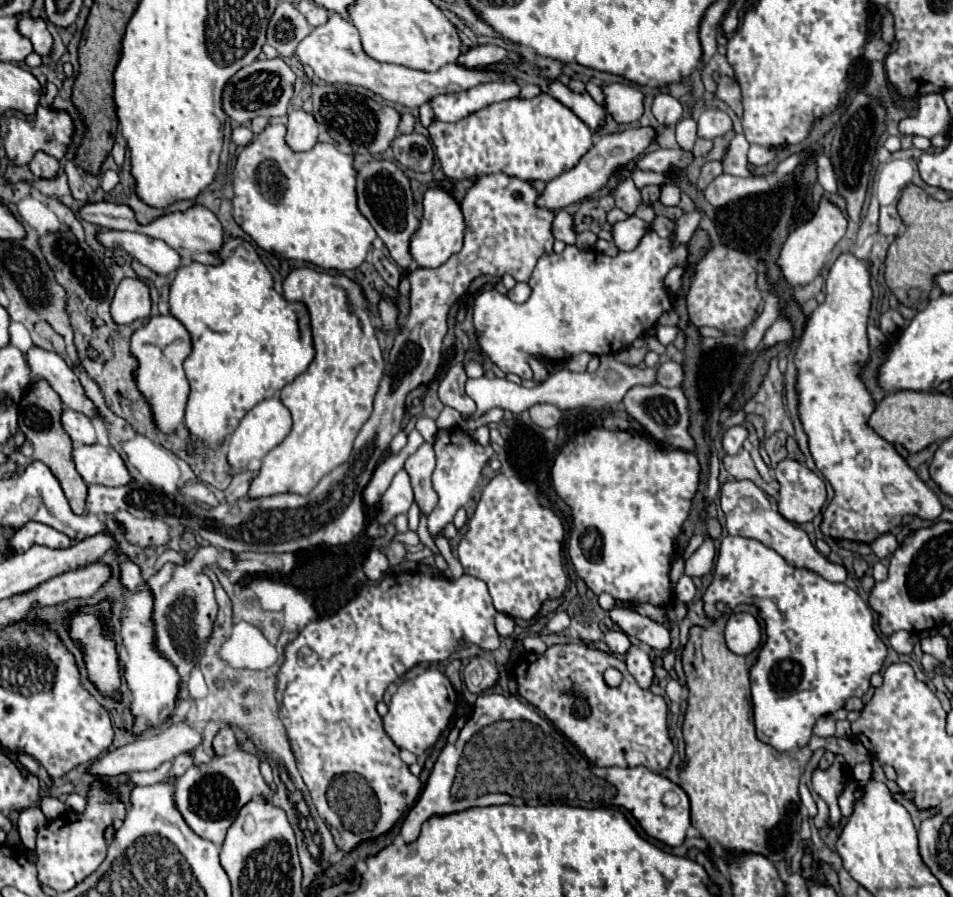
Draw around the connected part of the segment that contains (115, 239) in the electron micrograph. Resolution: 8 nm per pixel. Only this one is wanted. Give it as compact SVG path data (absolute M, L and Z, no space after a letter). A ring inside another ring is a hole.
M100 228L96 232L96 240L108 248L124 248L132 258L148 266L156 274L170 274L180 266L180 256L174 248L164 244L162 240L136 234L136 232L118 232L118 230L108 230Z

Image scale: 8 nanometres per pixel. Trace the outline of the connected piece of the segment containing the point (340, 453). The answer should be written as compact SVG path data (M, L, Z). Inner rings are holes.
M296 268L284 280L284 298L290 302L304 302L308 306L316 356L304 374L296 376L290 384L282 388L280 400L290 410L294 426L284 442L264 456L262 466L248 490L250 498L272 496L280 492L308 494L324 474L344 464L352 454L352 442L356 434L372 414L374 396L384 376L384 356L376 338L376 328L372 326L368 314L368 298L364 296L364 290L358 282L346 278L344 274L332 276L326 272L316 272L312 268Z

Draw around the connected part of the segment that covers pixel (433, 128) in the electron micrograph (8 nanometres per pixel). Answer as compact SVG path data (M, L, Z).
M542 92L532 100L512 98L490 104L460 122L444 124L434 120L428 126L430 138L440 154L442 170L452 180L504 172L522 180L550 182L572 170L592 146L590 128L564 104Z

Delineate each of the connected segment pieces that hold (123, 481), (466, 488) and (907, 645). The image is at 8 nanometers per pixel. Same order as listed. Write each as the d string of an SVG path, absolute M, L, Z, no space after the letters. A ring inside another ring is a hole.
M102 444L92 446L76 446L74 462L78 474L86 484L100 486L126 486L132 482L132 476L114 448L106 448Z
M444 430L438 432L436 442L434 442L434 450L436 450L436 470L432 474L432 482L434 482L434 490L438 492L440 500L436 504L436 508L432 510L432 514L428 516L428 530L432 536L442 534L444 526L448 522L452 522L456 510L460 506L466 506L468 500L472 498L472 490L476 488L478 480L480 480L480 472L482 466L490 460L492 456L492 446L482 448L472 436L468 436L462 430L450 432L446 434Z
M900 630L900 632L894 632L894 634L890 636L890 644L892 644L892 648L894 648L898 654L912 654L912 648L914 648L914 644L916 644L916 638L914 638L910 632Z

